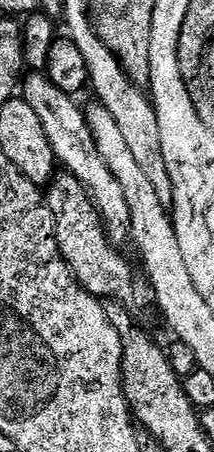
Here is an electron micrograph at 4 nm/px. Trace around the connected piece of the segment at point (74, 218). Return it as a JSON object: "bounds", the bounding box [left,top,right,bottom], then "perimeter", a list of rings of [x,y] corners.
{"bounds":[45,171,135,302],"perimeter":[[[68,171],[56,173],[45,190],[46,202],[52,210],[56,222],[56,240],[61,255],[72,268],[77,282],[89,294],[102,299],[117,298],[124,302],[135,294],[135,274],[128,260],[112,243],[105,229],[101,214],[94,208],[94,202],[79,180]]]}

